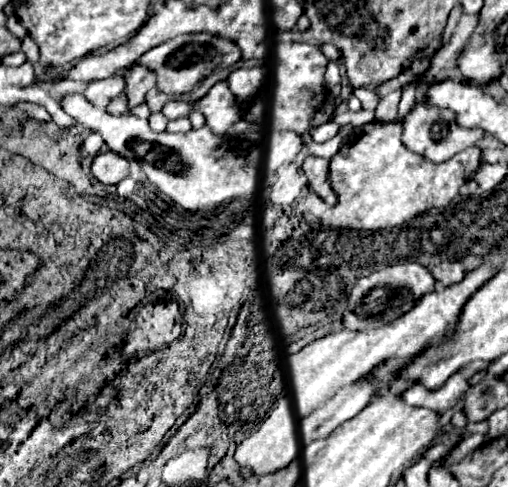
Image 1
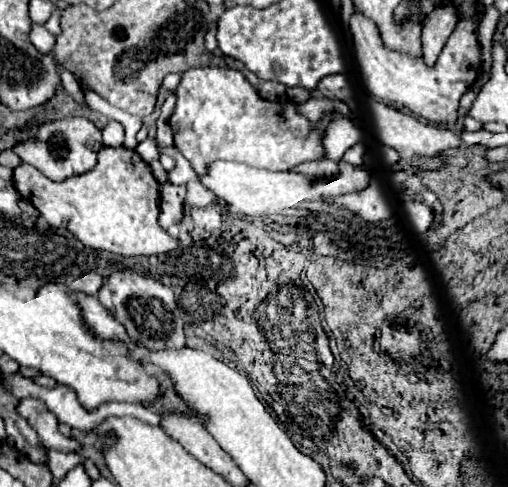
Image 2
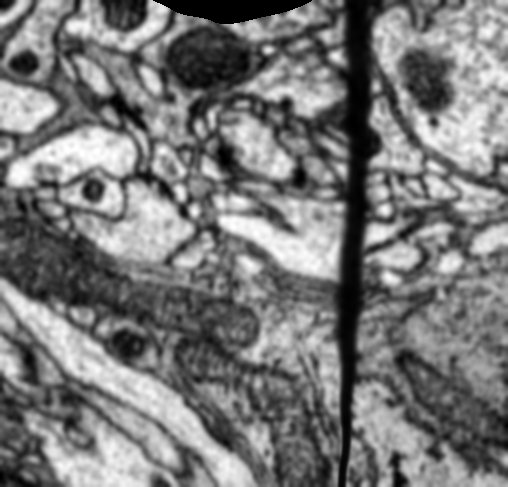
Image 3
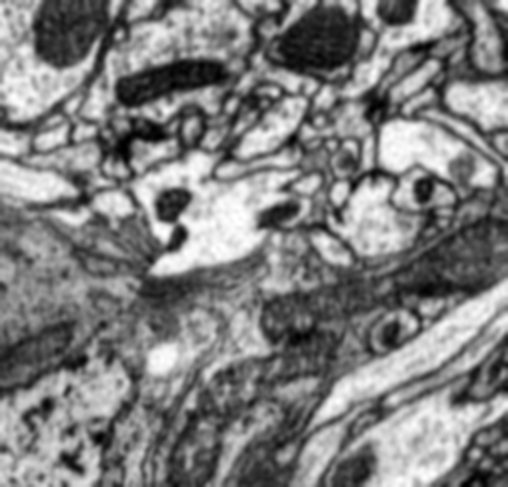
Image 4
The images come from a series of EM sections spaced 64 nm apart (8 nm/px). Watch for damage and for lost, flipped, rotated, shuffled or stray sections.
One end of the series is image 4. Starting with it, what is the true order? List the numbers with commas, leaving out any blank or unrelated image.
4, 3, 1, 2

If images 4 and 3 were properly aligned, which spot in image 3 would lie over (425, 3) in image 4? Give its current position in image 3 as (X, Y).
(98, 8)

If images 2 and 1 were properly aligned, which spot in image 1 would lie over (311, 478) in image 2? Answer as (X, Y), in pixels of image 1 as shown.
(242, 456)

